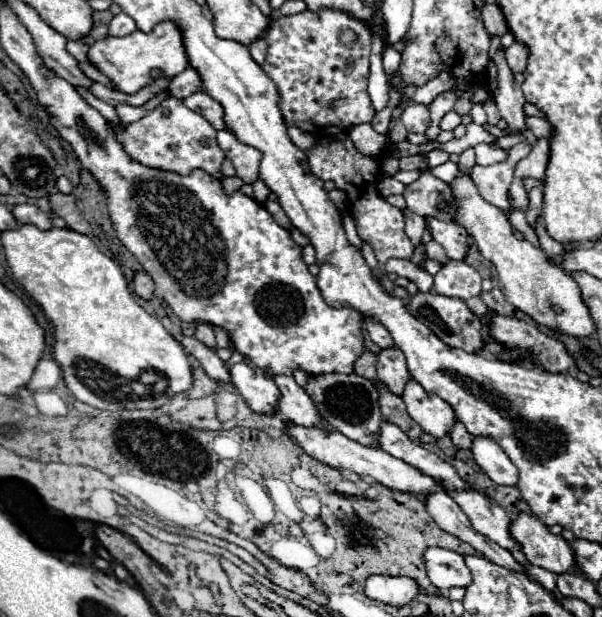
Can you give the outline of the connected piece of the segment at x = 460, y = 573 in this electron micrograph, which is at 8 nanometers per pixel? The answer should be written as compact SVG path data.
M428 548L424 552L424 566L430 582L444 592L454 586L468 586L472 574L464 564L464 556L446 548Z

